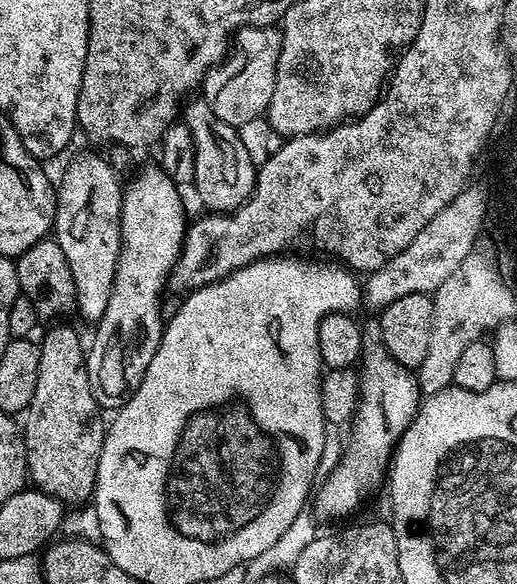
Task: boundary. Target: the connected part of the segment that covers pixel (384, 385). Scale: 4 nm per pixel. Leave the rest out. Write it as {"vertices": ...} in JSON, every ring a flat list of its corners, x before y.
{"vertices":[[379,319,363,323,362,348,358,364,359,398,351,421,346,448,326,480,317,485,310,504,319,522,338,520,356,511,385,481,399,438,410,426,422,402,415,373,391,356,382,342]]}

